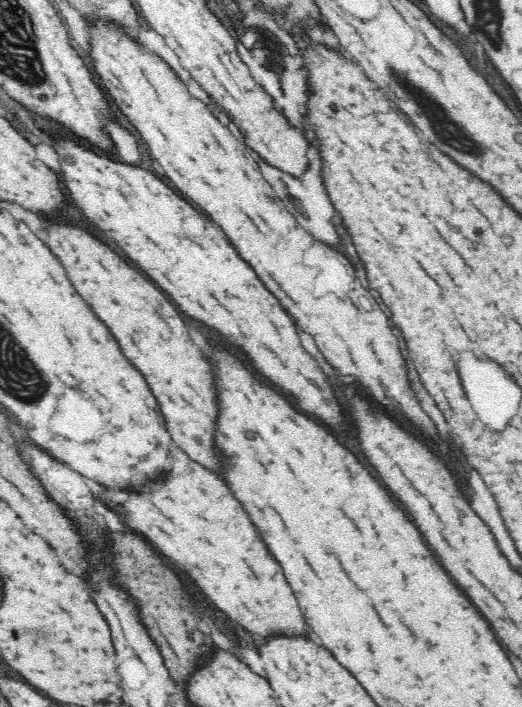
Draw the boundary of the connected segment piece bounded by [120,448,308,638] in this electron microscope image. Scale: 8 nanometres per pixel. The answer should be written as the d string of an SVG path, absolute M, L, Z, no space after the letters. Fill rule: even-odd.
M176 448L174 452L174 466L166 472L160 484L152 484L142 492L130 492L126 502L120 506L120 514L124 516L126 524L136 532L144 534L162 554L178 562L184 572L200 586L200 590L232 620L244 626L250 632L256 632L264 638L272 634L306 634L308 624L300 614L298 602L280 570L280 564L268 554L268 548L258 538L256 528L252 526L248 514L236 502L228 486L202 464L194 462L184 454L184 450ZM220 578L254 578L254 580L220 580Z

